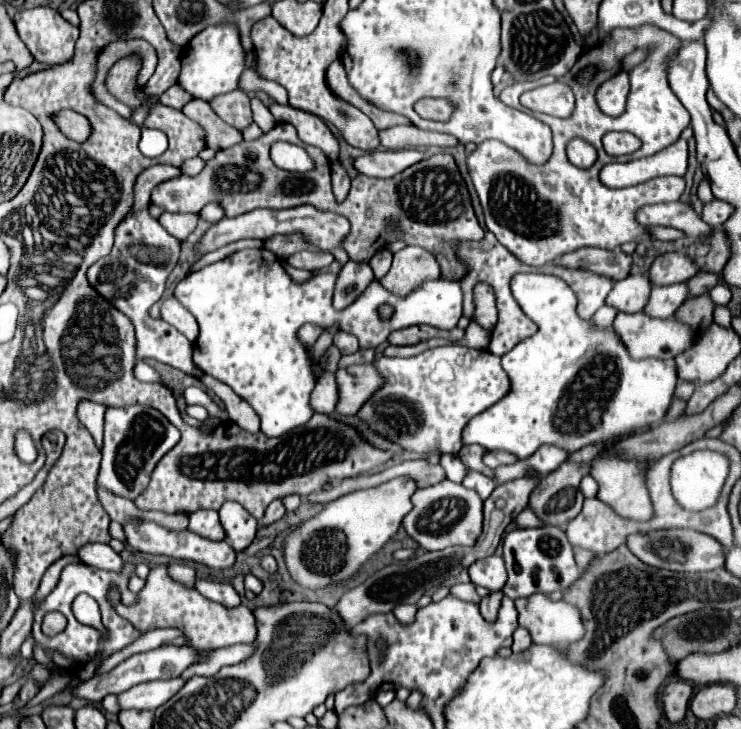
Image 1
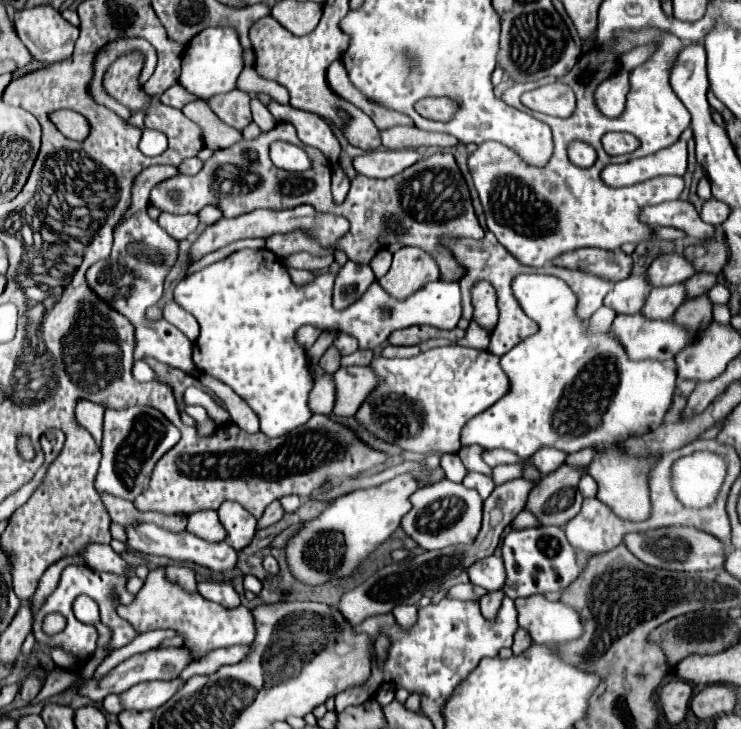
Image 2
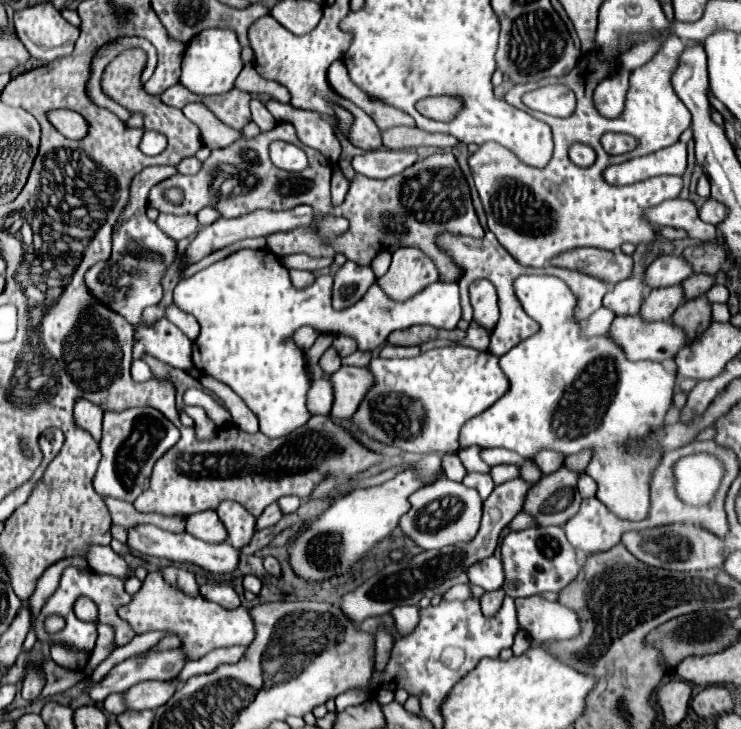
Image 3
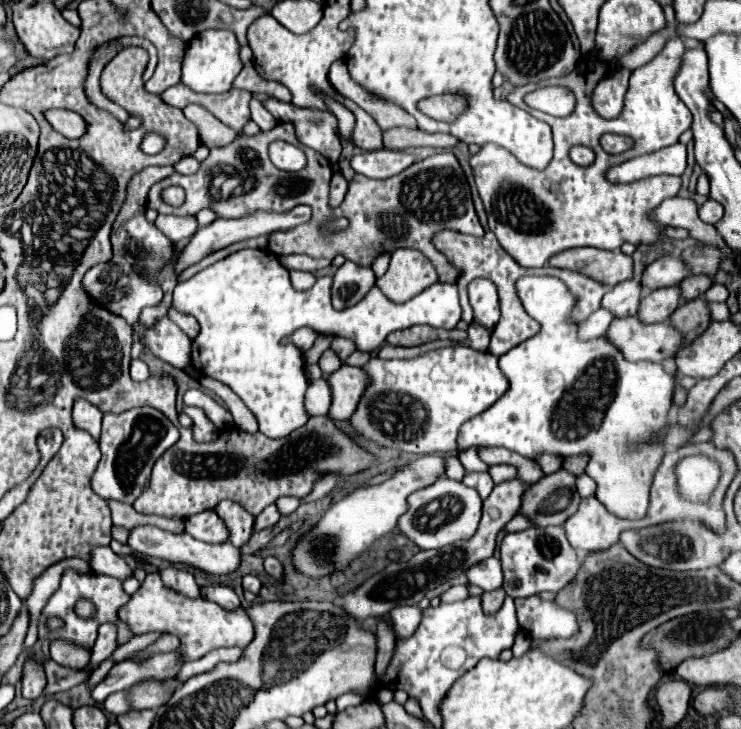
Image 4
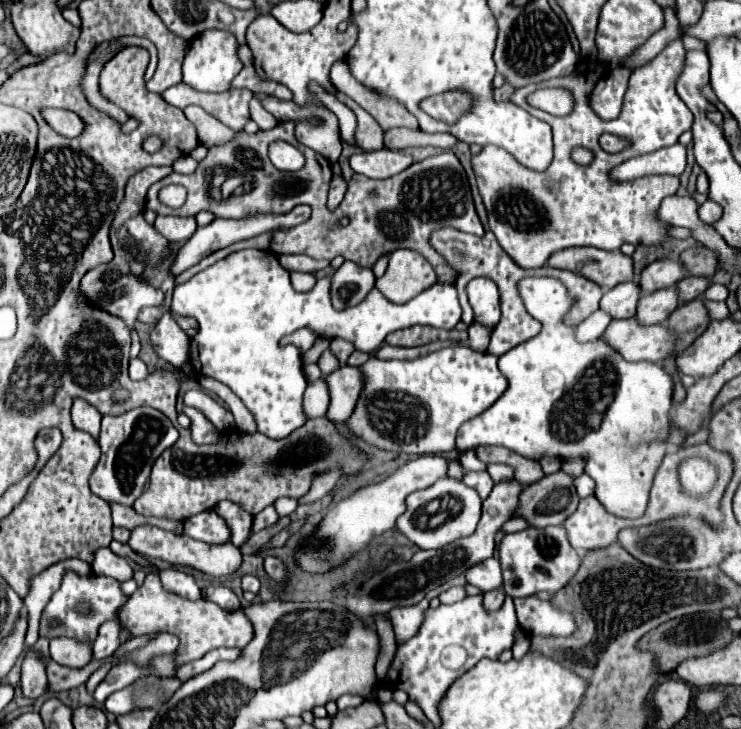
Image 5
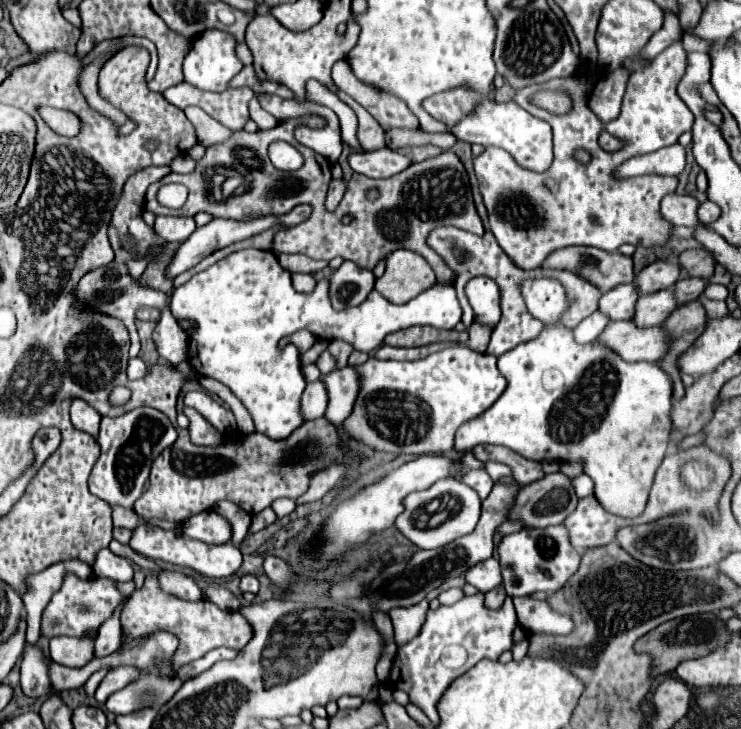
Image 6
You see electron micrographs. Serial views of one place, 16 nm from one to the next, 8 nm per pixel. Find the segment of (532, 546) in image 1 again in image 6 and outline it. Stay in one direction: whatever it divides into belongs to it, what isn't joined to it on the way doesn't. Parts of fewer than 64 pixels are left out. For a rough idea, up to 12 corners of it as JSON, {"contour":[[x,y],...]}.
{"contour":[[564,526],[498,544],[512,598],[558,592],[580,566]]}

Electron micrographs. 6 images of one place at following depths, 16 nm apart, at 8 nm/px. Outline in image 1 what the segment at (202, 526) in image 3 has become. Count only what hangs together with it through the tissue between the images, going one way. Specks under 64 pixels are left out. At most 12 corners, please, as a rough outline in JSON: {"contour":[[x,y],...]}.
{"contour":[[216,510],[192,512],[188,528],[224,540]]}

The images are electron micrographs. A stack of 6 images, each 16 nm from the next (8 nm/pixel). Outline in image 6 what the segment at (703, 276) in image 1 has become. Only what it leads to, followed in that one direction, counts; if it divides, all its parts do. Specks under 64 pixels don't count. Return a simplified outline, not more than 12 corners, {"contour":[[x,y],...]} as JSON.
{"contour":[[680,278],[674,286],[678,304],[700,298],[708,280]]}

